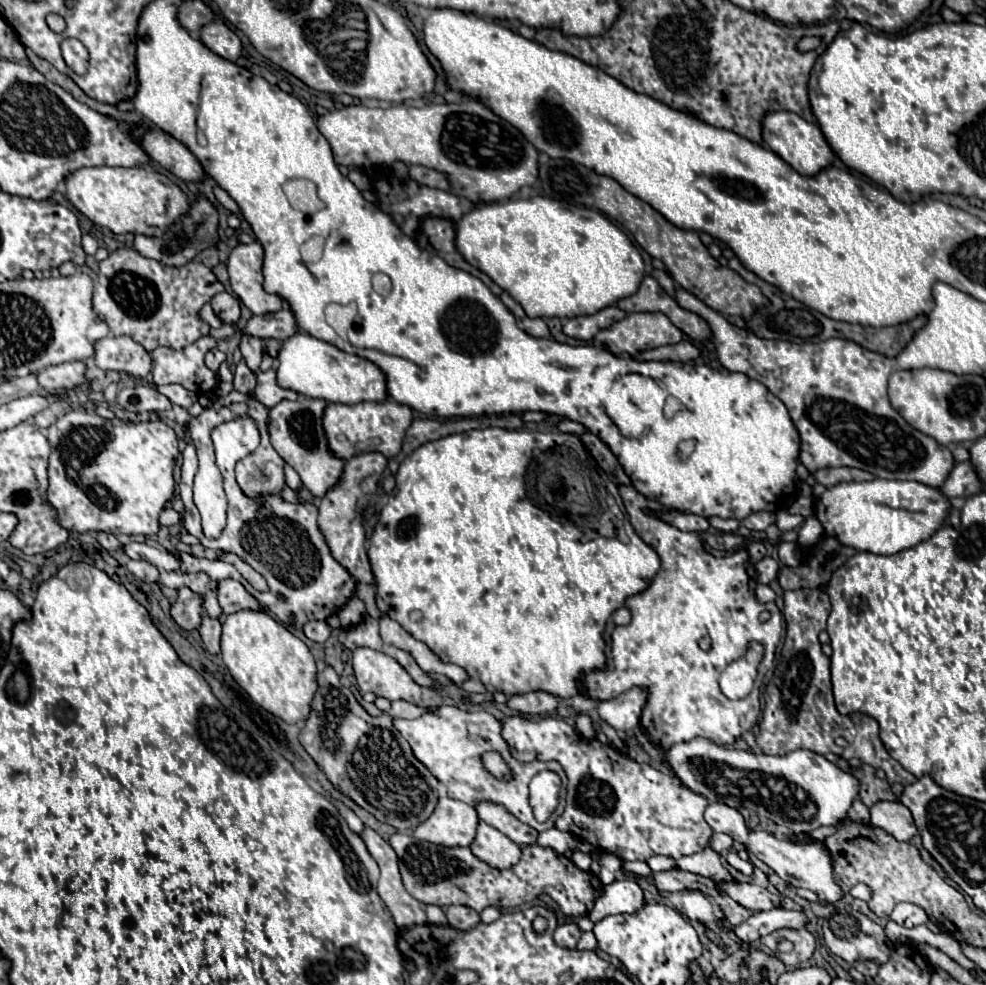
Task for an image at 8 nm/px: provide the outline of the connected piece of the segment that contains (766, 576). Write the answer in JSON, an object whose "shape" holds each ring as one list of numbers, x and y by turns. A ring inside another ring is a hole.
{"shape":[[763,557,755,569,757,569,758,582,762,584,769,584,773,579,777,579,779,572,778,561,773,557]]}

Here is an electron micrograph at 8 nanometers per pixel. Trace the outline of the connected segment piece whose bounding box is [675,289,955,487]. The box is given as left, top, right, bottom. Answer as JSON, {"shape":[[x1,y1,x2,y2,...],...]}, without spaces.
{"shape":[[689,291,675,293,677,303,703,317,715,337,715,349,727,371,739,371,761,381,789,409,801,437,801,463,813,473,825,467,857,467,881,479,917,481,941,487,953,469,953,455,933,437,923,435,889,405,887,379,895,359,863,349,847,339,821,343,791,343,753,337,753,333,729,323]]}

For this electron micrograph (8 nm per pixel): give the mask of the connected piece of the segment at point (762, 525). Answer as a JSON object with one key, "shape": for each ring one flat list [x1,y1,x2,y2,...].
{"shape":[[761,511,761,513,753,513,749,517,743,519,743,525,751,531,765,531,769,525,775,523,775,515,769,511]]}

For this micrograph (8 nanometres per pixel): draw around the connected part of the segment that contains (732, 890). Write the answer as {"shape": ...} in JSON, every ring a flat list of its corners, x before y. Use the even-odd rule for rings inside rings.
{"shape":[[715,881,719,891,729,895,733,901,741,903,747,909,753,911,769,911,775,907,775,897,759,887,759,885,751,885,751,883,739,883,739,881]]}

